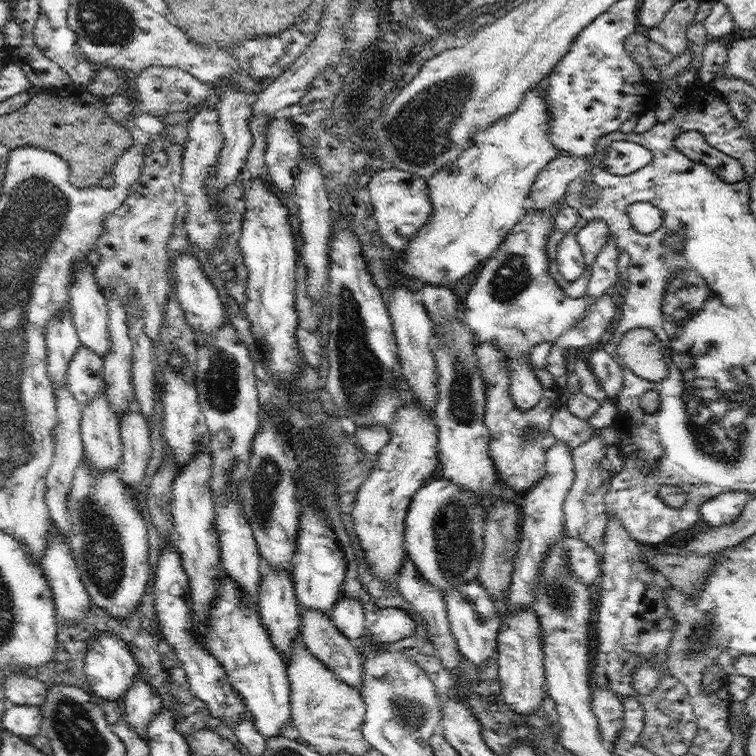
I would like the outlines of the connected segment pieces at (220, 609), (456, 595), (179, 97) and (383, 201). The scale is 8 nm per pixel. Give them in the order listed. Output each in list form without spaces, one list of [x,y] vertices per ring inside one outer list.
[[[225,573],[220,576],[218,596],[210,608],[206,628],[202,644],[224,667],[232,687],[244,699],[247,710],[252,714],[256,730],[265,739],[282,736],[291,722],[291,690],[286,658],[274,648],[274,642],[260,620],[258,606],[242,602],[242,592]]]
[[[477,578],[470,580],[468,584],[452,588],[450,592],[444,594],[444,598],[449,627],[456,639],[457,650],[474,666],[484,670],[488,666],[488,660],[497,652],[496,640],[501,627],[501,616],[497,605]]]
[[[152,66],[138,73],[136,78],[136,116],[155,116],[161,119],[167,114],[182,112],[204,102],[214,89],[188,72],[175,67]]]
[[[394,168],[386,171],[376,169],[368,183],[368,194],[374,210],[373,223],[375,237],[381,238],[382,242],[396,252],[406,249],[410,239],[414,238],[416,232],[422,225],[428,223],[432,213],[432,200],[430,190],[426,186],[426,180],[414,172],[404,172],[402,169]]]

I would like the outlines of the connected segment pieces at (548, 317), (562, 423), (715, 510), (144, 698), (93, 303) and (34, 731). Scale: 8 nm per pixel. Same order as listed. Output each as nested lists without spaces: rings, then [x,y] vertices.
[[[561,202],[552,206],[550,212],[538,212],[533,207],[528,209],[526,218],[506,235],[503,243],[489,256],[483,270],[480,270],[464,300],[466,310],[461,314],[476,345],[491,343],[502,352],[502,363],[510,372],[511,397],[523,412],[536,407],[544,394],[535,368],[528,360],[530,350],[543,342],[554,344],[574,322],[582,318],[588,306],[597,302],[596,298],[586,295],[571,298],[550,277],[546,241],[550,231],[554,230],[556,214],[563,211],[568,211],[568,208]]]
[[[564,404],[554,412],[548,430],[554,434],[557,442],[564,442],[571,449],[586,443],[596,433],[596,428],[587,420],[571,414]]]
[[[742,489],[727,490],[701,504],[701,517],[710,526],[722,526],[736,521],[752,496]]]
[[[139,668],[136,680],[128,688],[123,700],[124,715],[130,730],[134,730],[142,740],[146,740],[146,730],[148,730],[150,722],[158,716],[163,704],[160,694],[154,690],[154,686],[142,676],[142,668]]]
[[[88,259],[79,262],[75,269],[75,278],[70,288],[71,312],[76,328],[77,336],[81,346],[90,348],[94,354],[98,354],[100,358],[104,358],[106,354],[110,354],[110,330],[108,326],[108,306],[105,294],[95,284],[94,268],[90,265]]]
[[[9,705],[1,718],[1,726],[12,734],[28,741],[40,734],[42,711],[38,706]]]

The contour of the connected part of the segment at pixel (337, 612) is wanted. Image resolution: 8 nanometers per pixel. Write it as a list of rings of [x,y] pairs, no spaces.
[[[342,594],[336,600],[330,616],[334,626],[355,645],[368,632],[370,618],[367,617],[360,600],[356,598]]]

